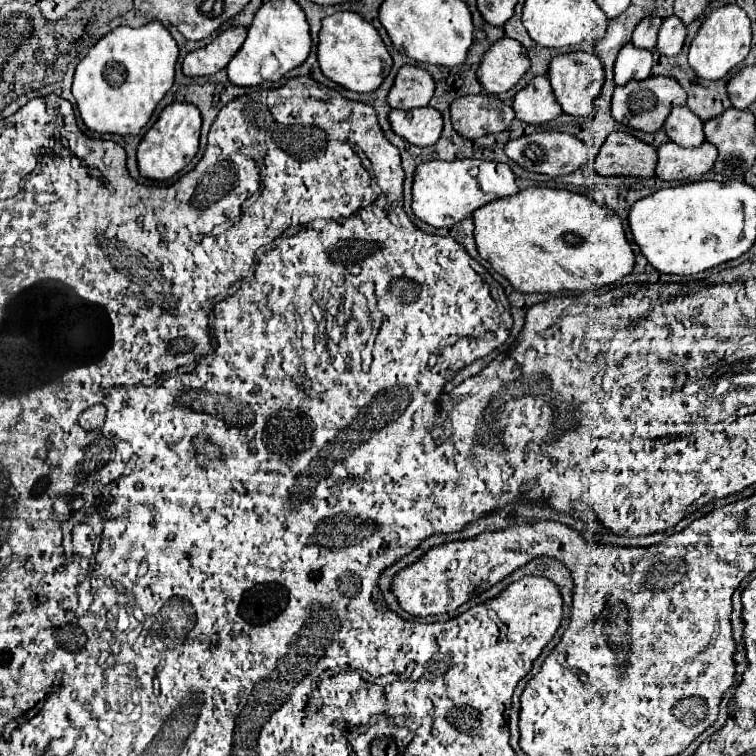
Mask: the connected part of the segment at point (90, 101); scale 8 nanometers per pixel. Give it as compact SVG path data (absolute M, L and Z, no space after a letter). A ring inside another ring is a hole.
M151 21L137 29L121 25L109 31L105 37L101 37L89 49L89 53L81 59L81 63L75 69L75 79L73 79L73 97L77 101L77 109L87 129L97 131L97 133L137 135L141 127L145 127L147 121L151 119L157 103L171 89L177 55L179 55L179 47L175 39L159 21Z

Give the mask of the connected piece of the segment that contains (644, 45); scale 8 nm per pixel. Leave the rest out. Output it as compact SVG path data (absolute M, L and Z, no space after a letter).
M647 15L641 19L641 23L635 27L633 31L633 45L639 49L655 49L655 39L659 33L659 23L661 17L659 15Z

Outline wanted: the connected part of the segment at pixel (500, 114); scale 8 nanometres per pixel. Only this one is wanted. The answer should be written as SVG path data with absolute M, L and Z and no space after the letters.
M487 93L455 99L449 111L453 129L465 139L505 131L515 119L515 111L509 105Z

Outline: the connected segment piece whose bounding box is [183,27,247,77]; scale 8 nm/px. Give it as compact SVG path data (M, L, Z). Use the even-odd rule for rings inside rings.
M245 27L225 29L203 49L187 53L183 61L183 73L195 77L195 75L211 75L225 69L231 57L241 49L245 35L247 35Z

